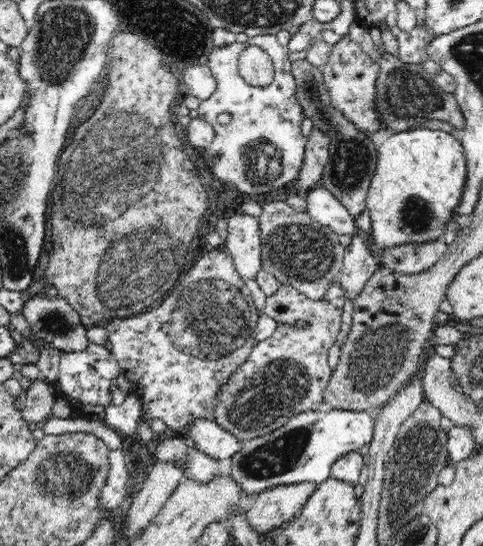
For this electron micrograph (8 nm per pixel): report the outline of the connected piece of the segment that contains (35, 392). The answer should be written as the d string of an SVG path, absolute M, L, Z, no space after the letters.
M39 379L29 380L30 385L24 389L26 400L22 406L21 416L29 422L35 422L38 426L47 420L55 402L55 390L50 381Z

